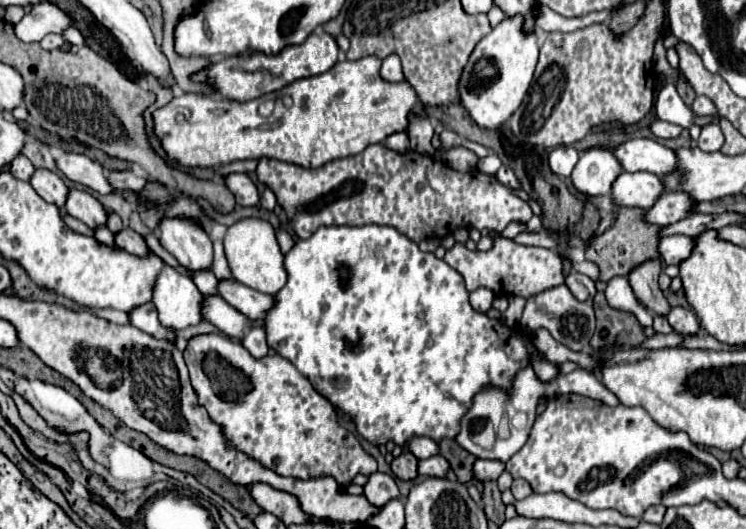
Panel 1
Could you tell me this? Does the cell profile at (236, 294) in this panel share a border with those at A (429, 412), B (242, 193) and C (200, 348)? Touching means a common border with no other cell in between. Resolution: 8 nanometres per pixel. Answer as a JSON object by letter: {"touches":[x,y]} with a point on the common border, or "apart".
{"A":{"touches":[269,308]},"B":"apart","C":"apart"}

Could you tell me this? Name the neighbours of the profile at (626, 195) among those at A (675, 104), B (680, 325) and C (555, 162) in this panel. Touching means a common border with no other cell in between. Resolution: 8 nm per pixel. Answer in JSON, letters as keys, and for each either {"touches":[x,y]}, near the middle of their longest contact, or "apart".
{"A":"apart","B":"apart","C":"apart"}

